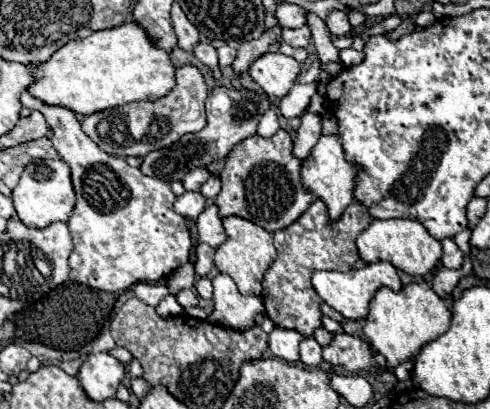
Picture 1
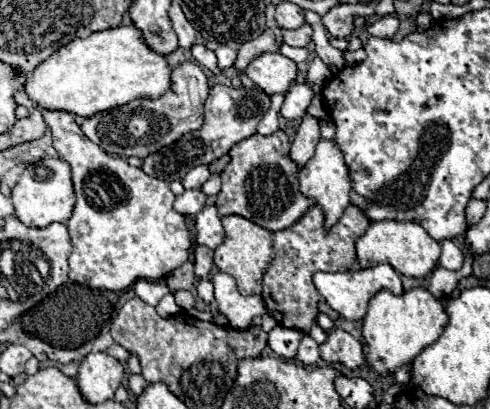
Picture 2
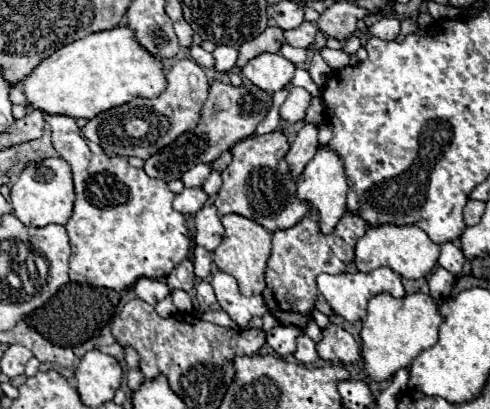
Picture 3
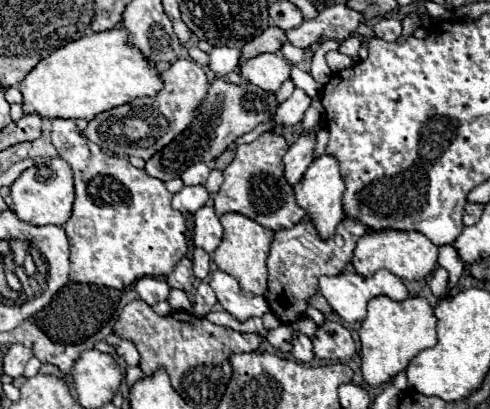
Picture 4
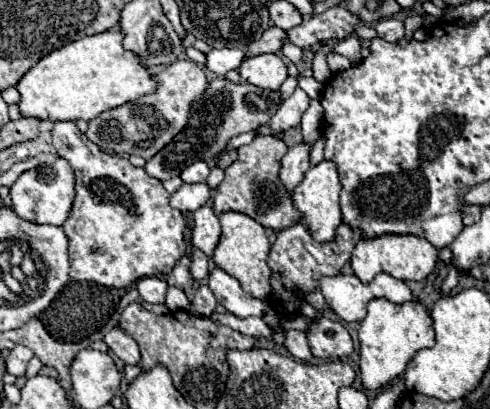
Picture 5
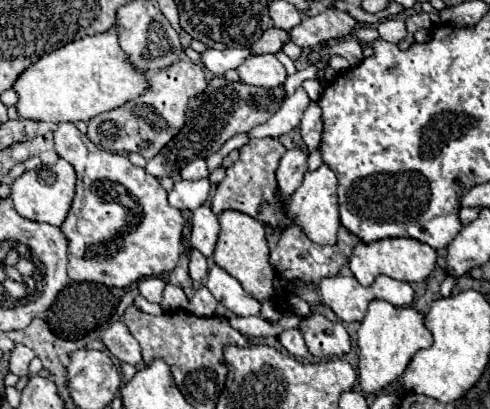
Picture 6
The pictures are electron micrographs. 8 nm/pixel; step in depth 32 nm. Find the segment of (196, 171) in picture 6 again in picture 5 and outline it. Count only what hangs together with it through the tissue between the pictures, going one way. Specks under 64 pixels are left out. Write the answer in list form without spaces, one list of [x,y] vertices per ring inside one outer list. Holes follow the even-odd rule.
[[[194,162],[180,174],[180,178],[188,184],[196,184],[196,182],[206,182],[208,174],[210,174],[210,168],[206,162]]]

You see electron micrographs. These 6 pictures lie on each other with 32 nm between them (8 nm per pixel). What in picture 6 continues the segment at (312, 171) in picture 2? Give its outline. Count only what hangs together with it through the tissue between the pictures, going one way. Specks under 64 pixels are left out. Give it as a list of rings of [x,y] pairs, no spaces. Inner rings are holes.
[[[322,164],[314,172],[306,172],[302,184],[290,198],[290,216],[292,222],[302,226],[308,238],[316,244],[336,244],[336,232],[340,228],[340,212],[336,204],[336,188],[338,180],[334,170],[328,164]]]

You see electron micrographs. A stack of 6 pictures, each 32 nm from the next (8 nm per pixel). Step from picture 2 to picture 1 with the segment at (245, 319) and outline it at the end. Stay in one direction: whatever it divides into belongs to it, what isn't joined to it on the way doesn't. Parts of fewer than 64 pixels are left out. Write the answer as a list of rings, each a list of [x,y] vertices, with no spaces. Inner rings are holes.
[[[218,274],[214,280],[214,308],[206,318],[212,324],[220,324],[232,330],[248,330],[254,326],[254,316],[264,312],[264,304],[258,296],[242,296],[234,280],[226,274]]]

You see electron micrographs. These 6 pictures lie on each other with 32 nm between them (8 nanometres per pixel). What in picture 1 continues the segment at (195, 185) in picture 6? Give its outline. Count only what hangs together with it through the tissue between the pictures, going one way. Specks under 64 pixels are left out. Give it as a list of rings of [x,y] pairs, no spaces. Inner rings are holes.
[[[184,192],[174,202],[174,210],[180,216],[192,218],[192,220],[196,220],[196,216],[200,216],[200,212],[204,210],[204,206],[206,206],[206,198],[200,192]]]

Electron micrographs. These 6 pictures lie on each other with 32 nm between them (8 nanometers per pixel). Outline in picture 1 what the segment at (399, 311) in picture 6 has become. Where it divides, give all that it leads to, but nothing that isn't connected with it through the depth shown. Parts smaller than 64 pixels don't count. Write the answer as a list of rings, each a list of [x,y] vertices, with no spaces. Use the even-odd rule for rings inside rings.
[[[432,280],[412,282],[400,288],[400,292],[392,292],[392,288],[380,288],[370,302],[370,314],[366,318],[364,334],[370,346],[386,356],[388,368],[396,368],[400,362],[416,356],[420,348],[438,336],[442,336],[450,328],[452,312],[446,302],[432,290]]]

